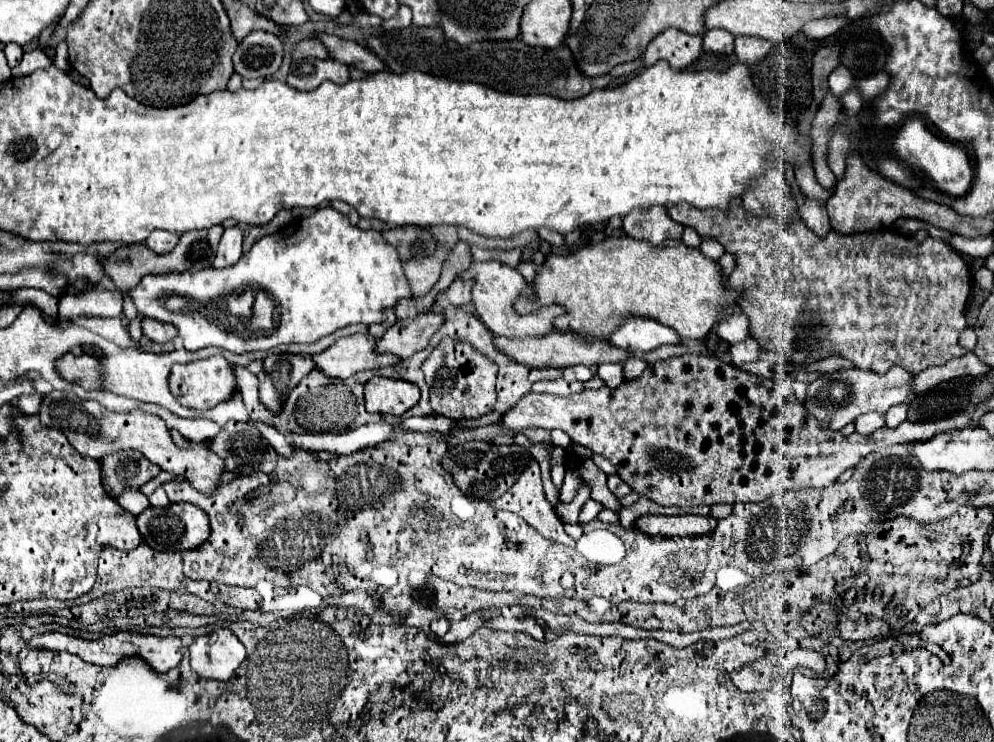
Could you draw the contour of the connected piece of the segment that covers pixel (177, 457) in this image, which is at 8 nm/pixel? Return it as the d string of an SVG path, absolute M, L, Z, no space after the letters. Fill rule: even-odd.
M51 391L41 401L39 419L41 423L45 423L45 427L57 427L59 431L65 431L65 435L73 443L73 449L85 457L101 459L115 451L125 451L125 449L141 451L143 457L159 465L163 471L185 475L187 481L193 483L193 487L197 487L203 493L209 493L219 485L219 475L223 473L225 467L225 461L219 459L215 453L211 453L205 443L191 443L189 449L177 449L175 443L171 441L165 423L159 417L147 415L143 411L113 413L107 411L97 401L83 401L77 395L65 391Z

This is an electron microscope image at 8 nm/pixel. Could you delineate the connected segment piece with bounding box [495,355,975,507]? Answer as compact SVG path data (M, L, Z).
M683 355L683 357L673 357L669 361L663 363L655 363L655 365L647 365L647 369L643 371L643 375L639 379L633 381L625 381L623 385L609 389L603 387L599 391L581 391L581 393L573 393L569 397L553 397L553 395L545 395L545 393L529 393L525 395L515 407L511 407L507 413L503 413L503 417L495 423L501 429L509 429L513 433L519 433L523 429L529 427L543 427L543 429L563 429L575 443L591 449L593 453L599 453L603 457L607 457L615 467L619 477L641 497L647 497L651 501L655 501L657 505L667 505L667 507L693 507L693 505L717 505L717 503L759 503L765 501L767 497L775 495L775 493L785 493L791 489L803 489L803 487L829 487L831 483L837 481L837 477L849 469L855 467L865 455L869 453L879 452L885 447L894 444L911 444L915 441L926 441L931 439L937 433L946 431L961 431L967 427L975 427L973 419L967 413L959 413L955 417L942 419L935 422L910 422L908 420L901 423L894 429L883 427L878 429L871 435L859 435L853 433L849 437L843 437L839 431L829 431L827 427L821 427L821 423L817 423L817 419L813 419L813 415L809 415L803 407L803 403L799 403L795 399L795 393L791 389L791 381L775 381L775 379L765 379L759 375L751 375L727 361L721 361L717 357L701 357L701 355Z

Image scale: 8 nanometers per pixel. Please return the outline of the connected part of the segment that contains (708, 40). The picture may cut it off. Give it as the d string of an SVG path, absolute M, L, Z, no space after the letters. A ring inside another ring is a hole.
M711 29L703 35L703 49L711 53L733 53L733 35L725 29Z

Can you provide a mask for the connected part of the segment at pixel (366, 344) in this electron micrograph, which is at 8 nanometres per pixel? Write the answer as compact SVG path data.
M355 333L337 339L323 353L313 355L315 365L329 377L347 379L349 375L363 369L379 369L387 365L397 365L401 359L393 355L381 355L377 349L377 339L367 333Z

